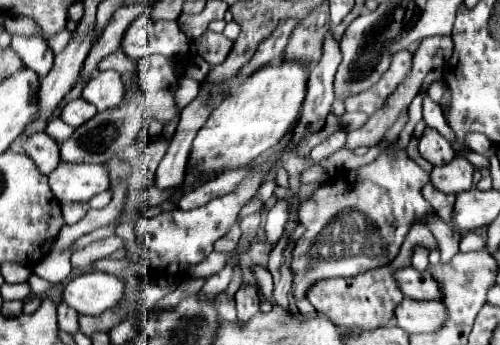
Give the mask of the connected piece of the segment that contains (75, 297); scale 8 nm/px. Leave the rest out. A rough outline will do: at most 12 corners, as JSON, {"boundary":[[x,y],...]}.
{"boundary":[[90,272],[70,280],[62,300],[100,316],[122,300],[124,280]]}

